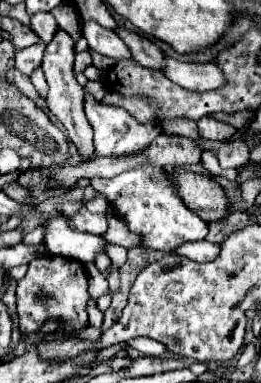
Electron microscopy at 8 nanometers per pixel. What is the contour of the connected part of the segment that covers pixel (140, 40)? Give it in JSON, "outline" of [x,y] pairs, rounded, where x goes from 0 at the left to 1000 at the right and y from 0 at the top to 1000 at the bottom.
{"outline":[[[444,73],[444,89],[483,110],[483,120],[506,136],[506,151],[552,172],[552,178],[582,178],[582,183],[621,183],[628,178],[628,141],[605,131],[605,120],[590,110],[575,110],[559,94],[490,84],[475,73]]]}

